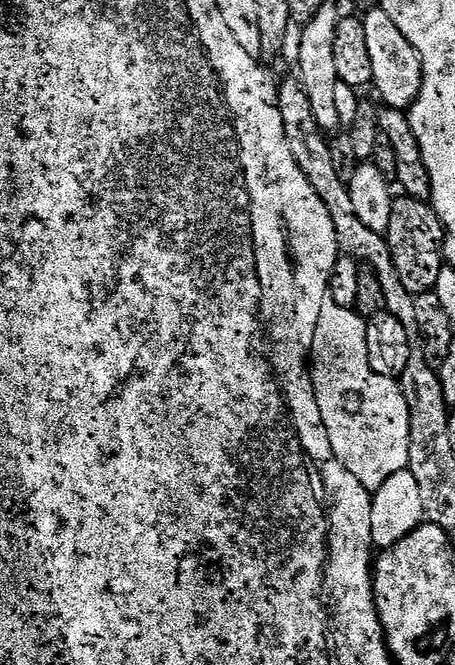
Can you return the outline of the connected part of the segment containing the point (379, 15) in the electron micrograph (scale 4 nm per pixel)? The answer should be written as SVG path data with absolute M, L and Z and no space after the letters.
M373 6L368 13L363 13L362 19L366 30L366 46L370 46L374 88L384 95L385 105L401 110L411 108L424 84L424 67L419 54L410 42L406 42L406 34L394 26L394 18L390 18L384 8Z

